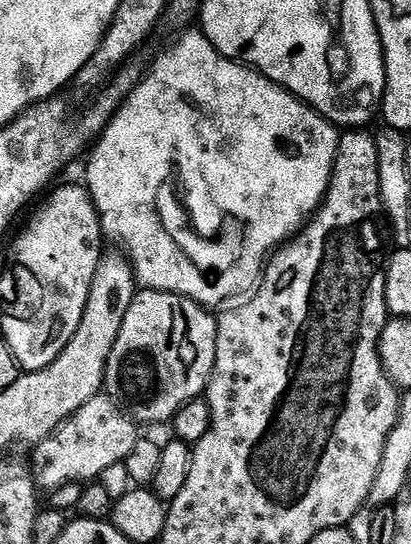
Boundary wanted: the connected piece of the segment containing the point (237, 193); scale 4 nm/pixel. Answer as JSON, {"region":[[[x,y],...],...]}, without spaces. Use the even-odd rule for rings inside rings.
{"region":[[[195,34],[195,38],[186,38],[160,53],[148,74],[139,79],[100,137],[93,143],[84,182],[98,212],[105,241],[115,242],[119,246],[117,249],[125,255],[134,271],[134,281],[141,289],[168,291],[214,308],[213,306],[218,306],[229,298],[249,295],[264,273],[268,256],[273,255],[283,244],[289,243],[322,205],[326,190],[330,187],[330,175],[334,173],[340,134],[335,125],[322,117],[313,106],[285,90],[283,86],[274,85],[257,70],[232,58],[224,58],[212,43],[206,41],[205,34]]]}

